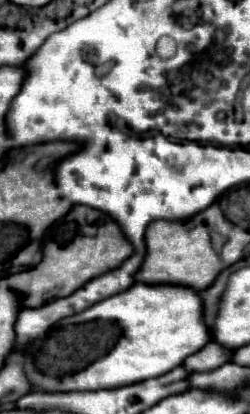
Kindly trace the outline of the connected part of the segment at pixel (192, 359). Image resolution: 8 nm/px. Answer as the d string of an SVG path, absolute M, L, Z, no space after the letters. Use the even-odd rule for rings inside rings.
M208 343L206 347L202 347L198 353L190 355L184 365L190 367L192 371L210 371L212 367L220 367L224 363L228 363L234 355L234 349L224 347L220 343Z

